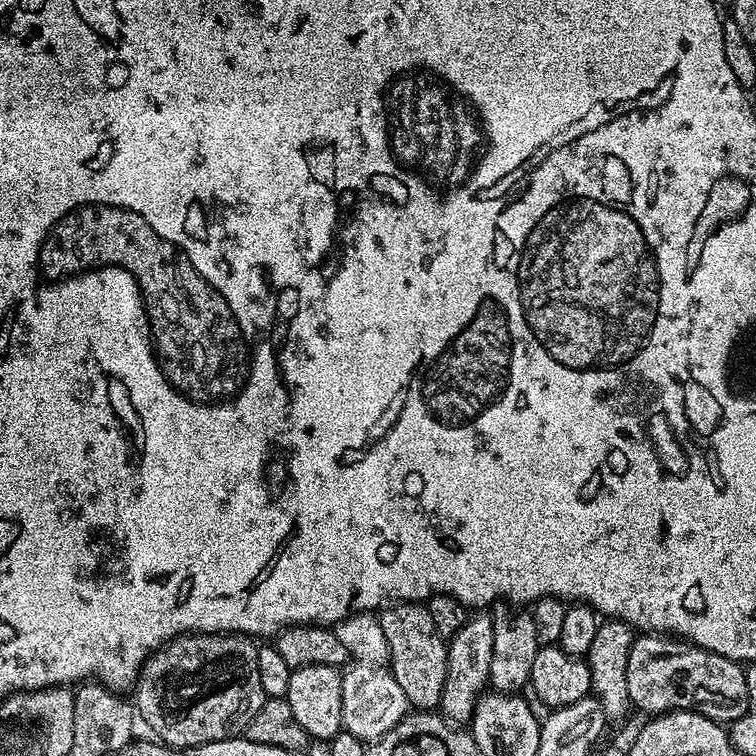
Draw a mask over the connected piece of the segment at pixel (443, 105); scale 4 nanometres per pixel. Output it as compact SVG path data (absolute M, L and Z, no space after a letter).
M404 64L404 68L396 68L388 80L384 80L384 88L380 88L380 116L384 116L384 148L388 148L388 160L404 172L404 176L412 176L416 184L424 184L440 204L448 200L448 196L456 196L456 192L464 192L468 184L472 184L472 176L480 172L480 164L488 160L488 152L492 152L492 136L488 136L488 124L484 124L484 112L476 108L476 100L468 96L468 92L460 92L448 76L440 76L436 68L428 68L428 64Z

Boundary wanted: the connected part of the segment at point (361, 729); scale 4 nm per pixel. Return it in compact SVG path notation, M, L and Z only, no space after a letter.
M352 662L342 672L342 722L343 731L354 734L354 738L371 742L382 738L410 711L402 686L394 682L391 671L378 664Z

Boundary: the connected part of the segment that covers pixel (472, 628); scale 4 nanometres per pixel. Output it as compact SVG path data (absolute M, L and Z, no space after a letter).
M472 614L447 641L446 682L442 682L442 698L438 709L445 720L464 726L469 723L476 703L490 684L490 658L494 658L494 626L491 615Z

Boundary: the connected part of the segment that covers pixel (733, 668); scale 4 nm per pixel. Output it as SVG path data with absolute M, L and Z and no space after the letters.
M659 632L635 637L626 663L626 681L631 707L652 716L685 708L728 726L750 711L746 674L737 661Z

